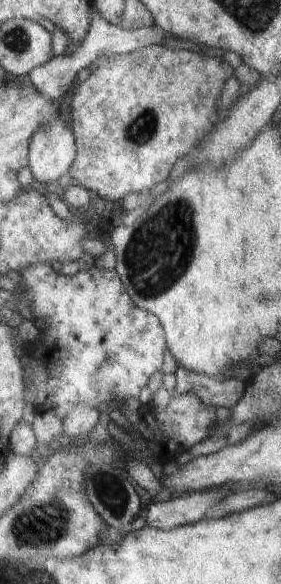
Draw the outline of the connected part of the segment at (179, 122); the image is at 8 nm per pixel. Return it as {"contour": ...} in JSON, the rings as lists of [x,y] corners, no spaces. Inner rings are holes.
{"contour":[[[163,44],[143,47],[130,54],[98,57],[90,69],[90,78],[76,84],[71,114],[67,117],[76,145],[76,156],[67,173],[67,181],[95,191],[111,205],[118,205],[126,195],[163,183],[173,164],[207,137],[218,118],[217,101],[221,89],[234,72],[223,58],[174,50]]]}

